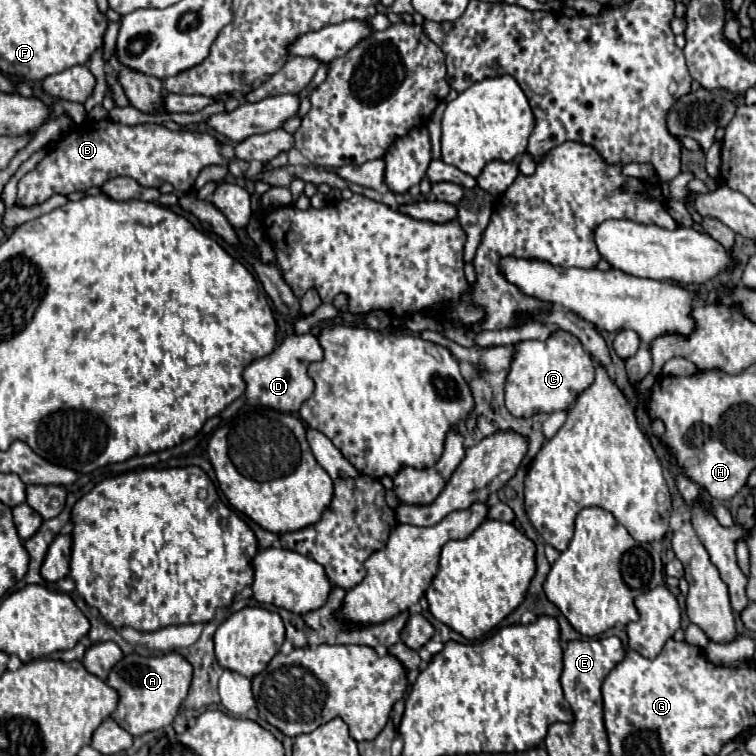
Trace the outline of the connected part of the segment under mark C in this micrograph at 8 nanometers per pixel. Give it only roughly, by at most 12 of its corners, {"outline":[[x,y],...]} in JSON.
{"outline":[[559,327],[517,341],[505,381],[515,417],[567,409],[595,363]]}

